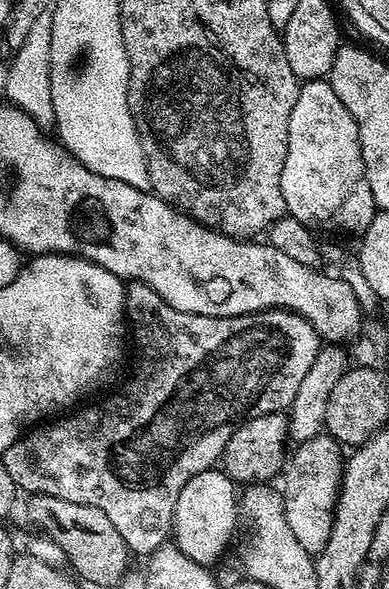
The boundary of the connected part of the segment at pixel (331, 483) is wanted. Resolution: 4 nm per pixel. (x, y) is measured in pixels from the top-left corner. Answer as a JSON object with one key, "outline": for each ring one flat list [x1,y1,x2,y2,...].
{"outline":[[303,446,299,452,291,456,284,469,285,517,287,526,291,526,291,534,303,545,303,550,316,554,327,546,327,538,331,538,331,526,337,509,337,496,341,493,341,474,343,471,342,449,313,448,317,446]]}

